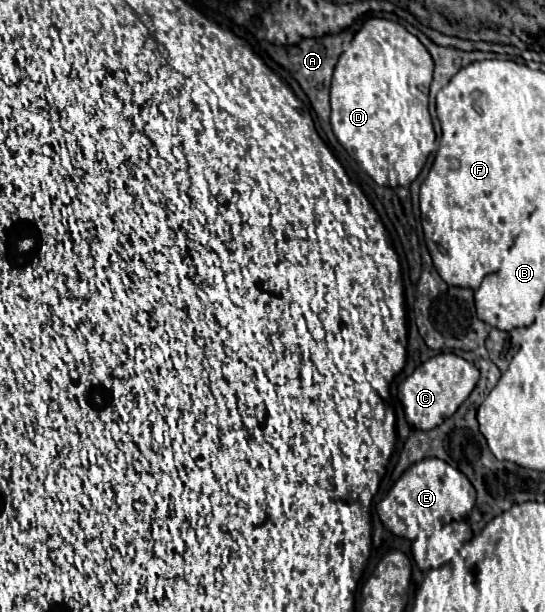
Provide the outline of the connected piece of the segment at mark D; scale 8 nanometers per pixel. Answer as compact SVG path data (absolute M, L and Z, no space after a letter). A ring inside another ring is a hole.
M384 18L366 20L348 50L338 58L329 93L332 106L330 124L344 150L380 186L410 186L420 174L428 154L436 148L436 134L428 114L428 88L432 82L432 70L434 62L430 60L426 48L422 48L422 42L404 26Z

